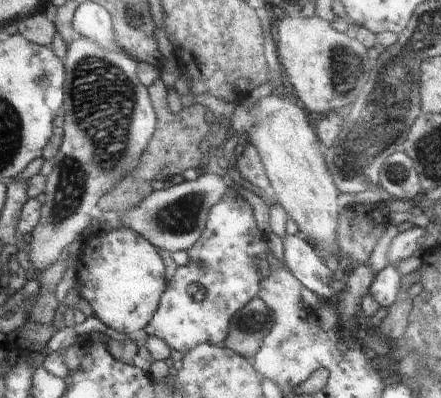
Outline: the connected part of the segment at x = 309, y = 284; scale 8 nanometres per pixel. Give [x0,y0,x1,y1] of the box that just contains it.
[283,233,347,299]

